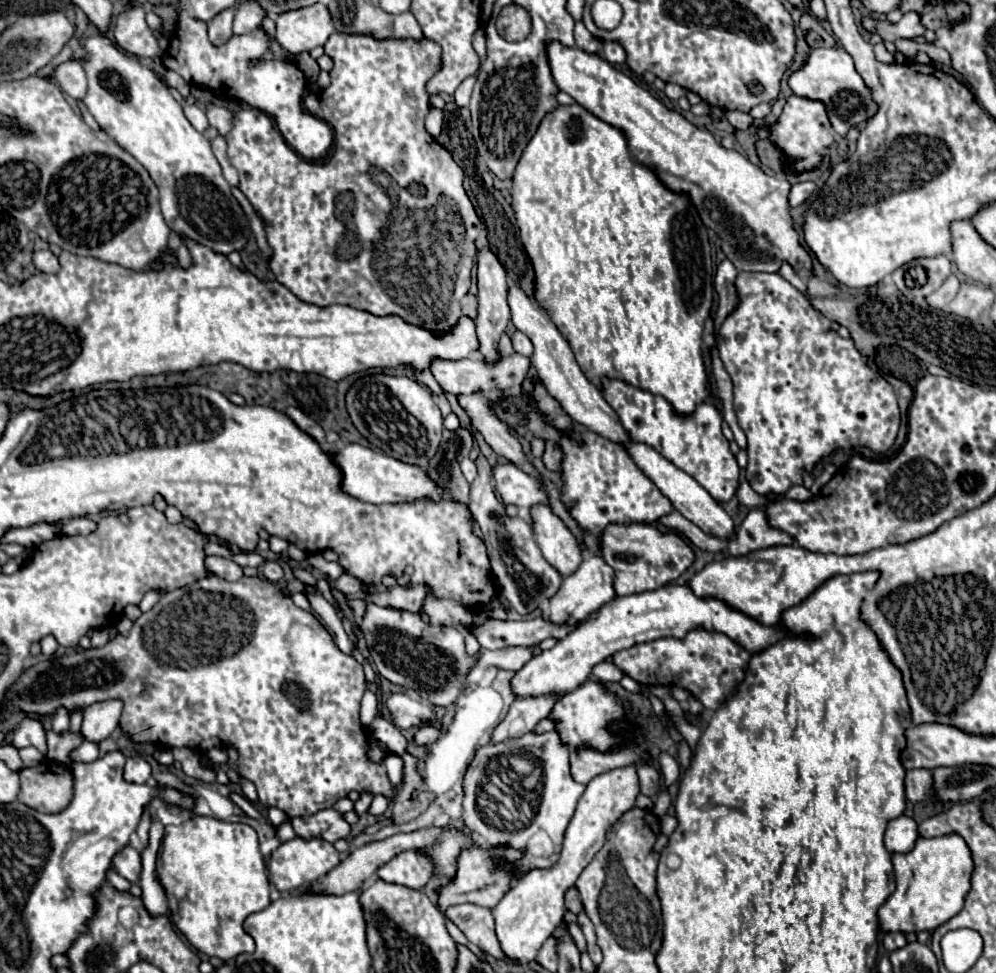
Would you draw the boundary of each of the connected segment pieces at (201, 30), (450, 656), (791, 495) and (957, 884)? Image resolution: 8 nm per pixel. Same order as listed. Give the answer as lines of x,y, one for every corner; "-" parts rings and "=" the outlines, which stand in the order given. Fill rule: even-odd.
182,11
178,19
178,31
162,57
162,65
170,71
176,71
188,83
206,85
218,95
236,97
250,107
264,111
266,115
274,117
278,131
296,153
306,159
320,159
332,147
332,129
322,119
310,119
310,115
306,113
302,105
306,89
304,73
292,61
284,59
264,61
258,65
248,63
250,59
262,57
268,47
270,37
262,27
256,27
254,31
244,35
232,35
224,45
216,47
208,39
208,23
192,17
188,11
=
368,605
360,629
378,673
390,683
404,687
406,691
416,691
420,699
438,707
450,707
458,701
462,695
460,687
478,661
478,655
466,653
462,631
450,625
422,621
422,617
412,611
=
790,487
790,491
786,491
784,497
786,497
786,499
794,499
794,501
808,501
808,499
812,499
814,495
812,495
806,487
=
958,833
918,837
908,853
892,855
892,865
896,873
896,891
878,911
882,931
934,931
964,907
964,899
970,891
974,859
970,847

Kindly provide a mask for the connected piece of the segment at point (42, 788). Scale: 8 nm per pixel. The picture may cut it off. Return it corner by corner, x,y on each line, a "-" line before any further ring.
54,761
20,769
20,783
18,801
42,813
60,813
74,797
72,773

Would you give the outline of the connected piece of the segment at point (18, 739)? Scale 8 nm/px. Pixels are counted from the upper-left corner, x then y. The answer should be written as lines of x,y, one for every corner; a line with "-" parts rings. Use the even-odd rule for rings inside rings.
24,717
24,721
20,723
20,727
16,729
16,733
12,735
10,741
16,749
22,747
36,747
38,751
46,753
46,735
44,735
44,727
36,717

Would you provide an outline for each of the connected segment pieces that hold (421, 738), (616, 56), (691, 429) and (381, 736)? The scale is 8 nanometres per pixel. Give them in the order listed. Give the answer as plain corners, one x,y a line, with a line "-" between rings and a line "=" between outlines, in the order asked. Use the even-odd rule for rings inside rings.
422,725
416,735
414,735
414,743
416,745
428,745
428,743
434,743
440,735
440,727
438,725
=
604,43
604,59
610,63
610,65
622,65
626,61
626,53
622,51
622,45
620,43
=
604,379
604,399
618,413
624,429
630,433
634,441
646,443
654,449
660,447
660,453
672,461
676,467
692,475
714,499
726,503
738,489
740,467
734,455
728,449
728,441
722,435
722,415
712,403
702,403
696,407
692,415
680,417
674,413
670,403
660,395
650,391
636,389
618,379
=
380,715
374,717
374,721
370,723
370,735
374,739
378,739
378,741
384,741
394,755
404,755
406,753
408,741
392,721
388,721
388,719
380,717

